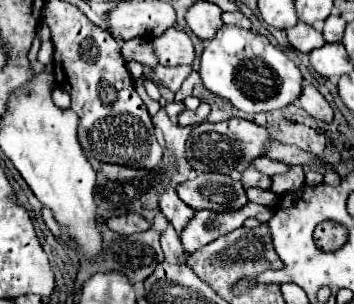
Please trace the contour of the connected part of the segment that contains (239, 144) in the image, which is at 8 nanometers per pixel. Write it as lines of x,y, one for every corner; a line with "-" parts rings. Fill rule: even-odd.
231,118
231,120
225,120
225,122
217,122
217,124
203,122
203,124
193,128
193,132
191,132
189,140
187,140
187,160
197,172
219,172
219,174
231,174
233,170
243,172
255,158
265,156
265,146
269,142
271,142
269,132
263,126
259,126
255,122
249,122
249,120

